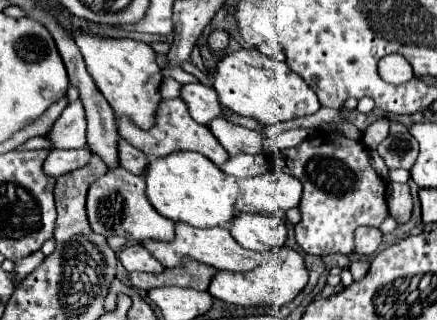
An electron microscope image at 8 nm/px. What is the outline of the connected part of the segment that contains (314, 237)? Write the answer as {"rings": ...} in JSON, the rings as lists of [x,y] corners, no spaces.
{"rings":[[[319,136],[313,140],[307,140],[299,144],[297,148],[289,148],[289,154],[285,154],[287,174],[299,178],[303,182],[303,198],[301,198],[301,222],[295,226],[295,238],[303,252],[315,254],[315,256],[327,256],[327,254],[351,254],[353,252],[353,232],[357,226],[375,226],[389,216],[387,206],[387,188],[377,176],[377,172],[371,166],[369,154],[365,146],[341,146],[337,140],[321,140]]]}

